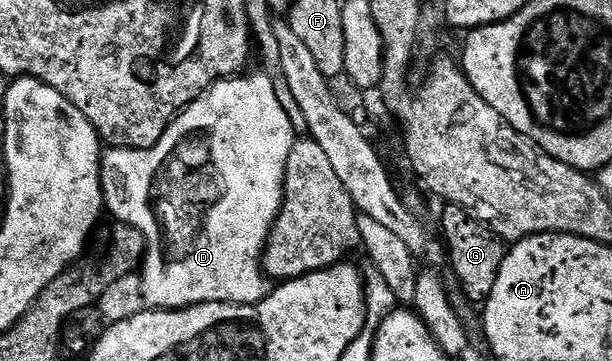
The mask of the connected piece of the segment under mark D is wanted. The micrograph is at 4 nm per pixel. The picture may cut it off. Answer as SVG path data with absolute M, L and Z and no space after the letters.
M262 71L256 73L248 72L246 75L236 75L226 78L222 81L215 82L199 100L188 105L165 131L165 135L161 135L161 139L151 149L113 149L108 148L102 154L99 166L101 167L101 183L103 184L103 200L105 209L108 214L112 213L114 220L121 225L128 225L130 229L134 229L140 238L145 242L145 252L141 257L141 276L143 279L143 300L150 308L153 309L188 309L191 305L201 305L203 303L229 303L230 305L255 305L259 301L264 301L269 292L269 281L263 271L263 250L267 247L267 240L271 234L271 229L275 225L275 220L279 218L279 212L283 206L283 184L285 183L285 171L289 163L289 155L293 151L297 134L293 123L289 123L289 115L285 115L285 107L281 107L281 103L277 100L277 91L273 91L273 83L267 78L267 74Z

